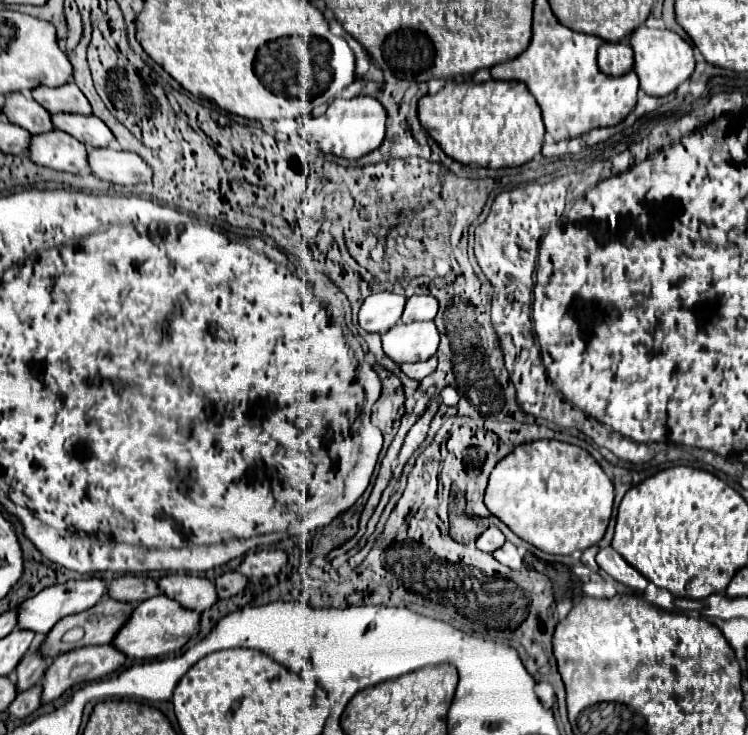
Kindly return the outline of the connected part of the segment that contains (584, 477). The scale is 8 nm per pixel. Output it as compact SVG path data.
M539 440L517 446L493 468L485 504L521 540L549 554L571 554L603 538L613 510L613 484L587 450Z

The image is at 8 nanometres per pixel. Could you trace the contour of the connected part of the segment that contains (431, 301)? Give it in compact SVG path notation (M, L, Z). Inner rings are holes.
M411 296L407 298L405 312L403 312L403 322L413 322L413 320L433 320L437 316L439 302L433 296Z

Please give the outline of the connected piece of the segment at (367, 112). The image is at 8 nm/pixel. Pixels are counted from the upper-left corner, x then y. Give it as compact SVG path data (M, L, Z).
M357 96L351 100L337 98L329 104L323 116L305 122L303 136L307 142L315 144L325 154L355 160L381 146L381 142L385 140L385 120L387 120L387 112L383 104L371 96Z

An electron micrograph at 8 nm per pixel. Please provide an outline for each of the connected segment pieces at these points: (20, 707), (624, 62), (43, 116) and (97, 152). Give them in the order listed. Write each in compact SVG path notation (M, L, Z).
M41 684L29 688L27 692L21 692L21 694L13 700L13 704L9 706L11 716L13 716L13 718L25 718L25 716L29 716L33 710L37 710L39 704L41 704L41 692L43 692Z
M603 42L599 48L599 68L611 76L623 76L633 70L633 48L627 42Z
M19 92L7 96L7 102L3 104L3 114L13 124L29 130L31 134L45 134L45 132L55 130L51 114L41 104L37 104L35 100L25 98Z
M89 148L89 166L101 180L113 184L143 184L151 182L151 166L135 152L115 148Z

